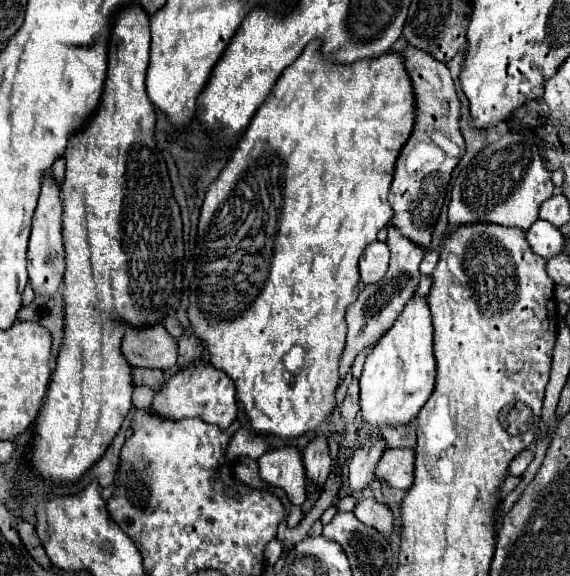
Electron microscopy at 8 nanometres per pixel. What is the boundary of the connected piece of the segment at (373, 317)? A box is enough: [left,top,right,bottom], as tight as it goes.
[341,225,425,379]

